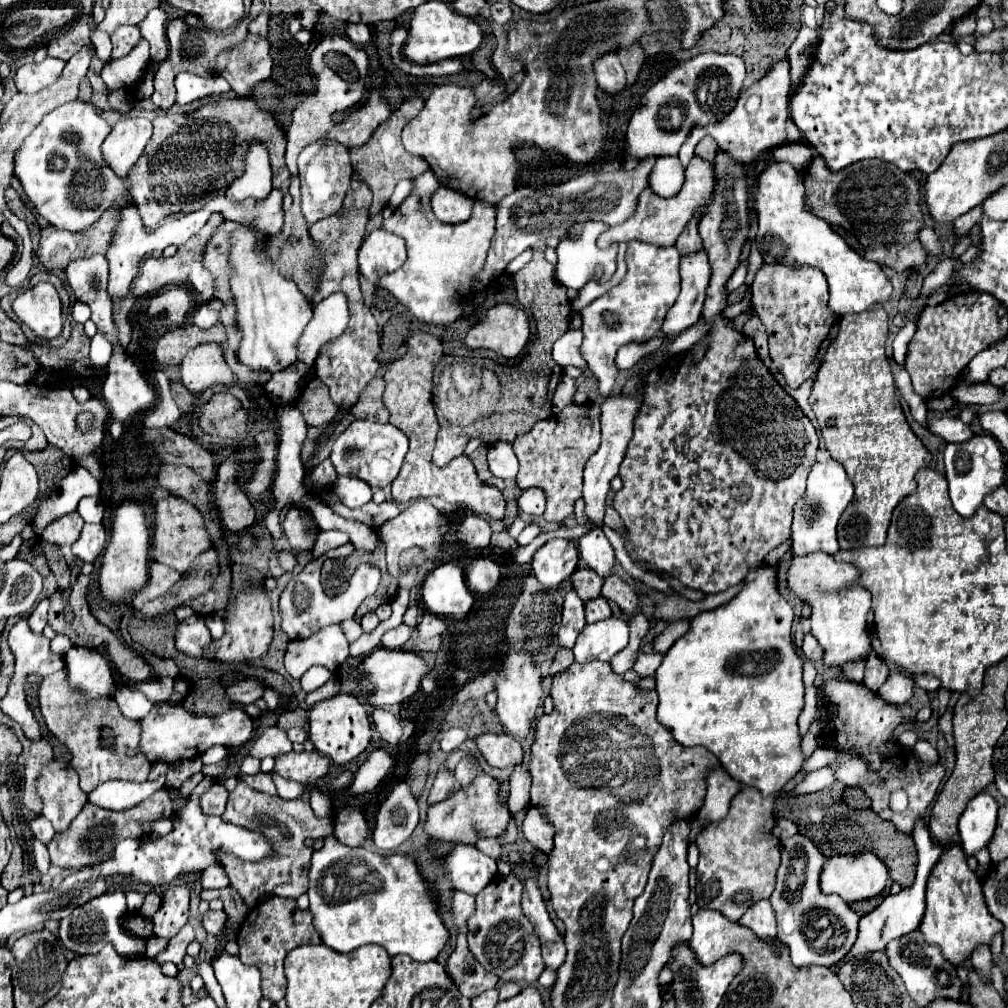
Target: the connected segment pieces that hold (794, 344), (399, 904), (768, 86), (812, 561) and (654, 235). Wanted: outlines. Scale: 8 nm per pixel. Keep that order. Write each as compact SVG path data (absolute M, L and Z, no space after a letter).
M763 264L753 280L753 310L761 318L767 334L769 334L769 350L771 360L777 366L777 372L785 376L789 388L799 388L805 380L813 378L817 368L821 366L823 354L827 350L827 342L837 336L839 330L839 316L831 314L827 308L827 280L825 274L811 266L785 266L785 264Z
M325 838L321 850L313 854L311 870L309 870L309 900L311 914L315 918L315 928L321 932L323 944L333 948L335 952L353 952L365 944L383 946L389 956L409 954L417 962L435 960L441 950L449 942L449 930L443 924L437 906L437 894L429 888L427 880L421 876L415 858L405 854L381 856L377 852L369 852L365 848L349 848L343 846L337 838Z
M783 58L767 72L767 76L763 76L761 80L751 84L747 90L741 90L735 108L725 118L711 120L711 124L707 124L707 126L693 128L691 136L679 150L679 158L681 158L683 166L689 164L689 160L693 158L693 150L703 136L711 136L719 144L719 148L723 148L733 158L737 158L745 164L753 164L765 152L771 152L775 146L781 146L785 142L785 122L789 118L789 108L787 108L789 92L791 92L789 60Z
M813 552L795 556L785 576L787 588L803 604L811 606L811 634L825 650L825 664L839 668L845 660L867 658L871 640L867 634L867 612L871 608L871 592L859 584L859 568L847 562L835 562L831 554Z
M693 158L691 164L685 170L685 184L681 188L681 192L673 198L659 198L653 194L651 188L645 188L639 196L637 202L637 210L635 214L625 220L619 226L611 226L607 232L603 232L601 238L598 239L597 245L603 248L603 244L612 244L620 242L631 242L631 240L641 240L641 242L649 242L649 244L659 244L659 246L671 246L675 244L677 236L681 234L681 230L685 228L685 224L693 218L693 214L697 210L705 212L707 210L707 202L713 194L713 186L715 186L715 176L713 176L713 164L701 158Z

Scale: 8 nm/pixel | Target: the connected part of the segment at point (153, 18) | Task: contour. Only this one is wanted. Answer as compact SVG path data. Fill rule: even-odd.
M153 8L143 22L139 22L141 36L151 44L151 60L153 64L161 64L169 54L167 42L167 14L161 8Z

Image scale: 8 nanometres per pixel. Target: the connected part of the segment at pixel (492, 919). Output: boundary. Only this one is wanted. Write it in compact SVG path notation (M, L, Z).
M515 874L507 878L495 876L495 880L477 894L477 910L469 916L467 926L471 954L487 972L493 972L497 978L505 982L535 982L545 970L541 958L541 942L535 936L533 924L521 910L521 882Z

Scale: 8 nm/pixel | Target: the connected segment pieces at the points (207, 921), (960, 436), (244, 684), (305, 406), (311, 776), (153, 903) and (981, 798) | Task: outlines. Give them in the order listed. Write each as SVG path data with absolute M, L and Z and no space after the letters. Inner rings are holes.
M207 910L205 914L203 914L203 928L209 932L209 934L217 934L219 930L221 930L221 926L225 924L225 918L227 918L227 914L225 914L225 910Z
M929 412L927 414L927 428L935 436L943 438L945 442L965 442L973 436L971 428L961 422L959 416L953 416L949 412Z
M241 680L241 682L233 684L233 686L229 686L225 692L227 692L227 698L231 702L247 706L247 704L259 700L261 694L263 694L263 690L265 690L263 684L259 684L257 680Z
M313 378L305 386L301 398L297 400L297 406L303 412L303 418L309 426L323 426L339 410L327 392L327 386L317 378Z
M289 752L275 758L275 772L297 782L315 782L329 772L329 760L319 752Z
M151 892L151 894L147 894L147 896L145 896L145 900L143 900L143 906L141 906L139 914L141 914L141 916L145 916L145 918L151 918L151 916L157 912L159 904L161 904L161 898L159 898L155 892Z
M981 792L965 808L959 818L959 836L967 856L989 844L997 824L997 802L993 796Z

